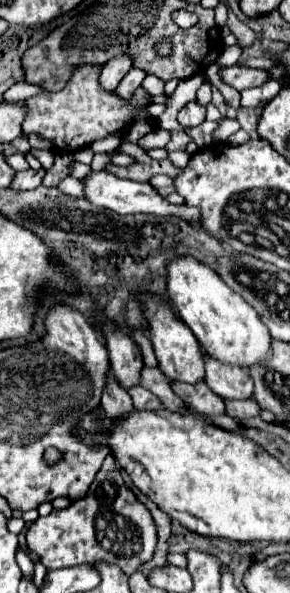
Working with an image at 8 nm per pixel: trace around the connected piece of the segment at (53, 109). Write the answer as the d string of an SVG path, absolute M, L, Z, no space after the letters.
M98 64L76 66L72 78L60 92L38 94L24 100L26 118L22 122L22 130L26 134L40 134L44 140L52 142L52 154L74 154L110 134L124 134L124 130L128 130L136 120L146 120L156 126L156 120L146 114L146 108L152 102L150 94L142 86L130 98L122 98L116 90L102 88L100 72L102 66Z

